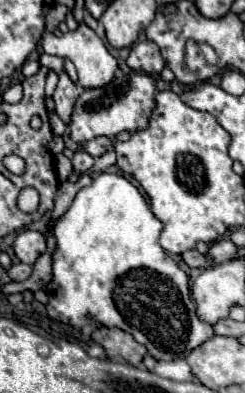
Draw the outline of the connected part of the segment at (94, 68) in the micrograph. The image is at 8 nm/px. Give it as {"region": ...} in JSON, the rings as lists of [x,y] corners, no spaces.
{"region":[[[81,23],[77,31],[69,31],[69,33],[65,33],[65,35],[61,35],[60,37],[56,37],[53,32],[47,32],[42,37],[41,45],[47,55],[67,57],[67,59],[71,59],[75,63],[77,75],[79,75],[77,83],[83,89],[101,89],[101,87],[109,85],[115,79],[115,71],[119,69],[117,59],[109,53],[107,45],[85,23]]]}

